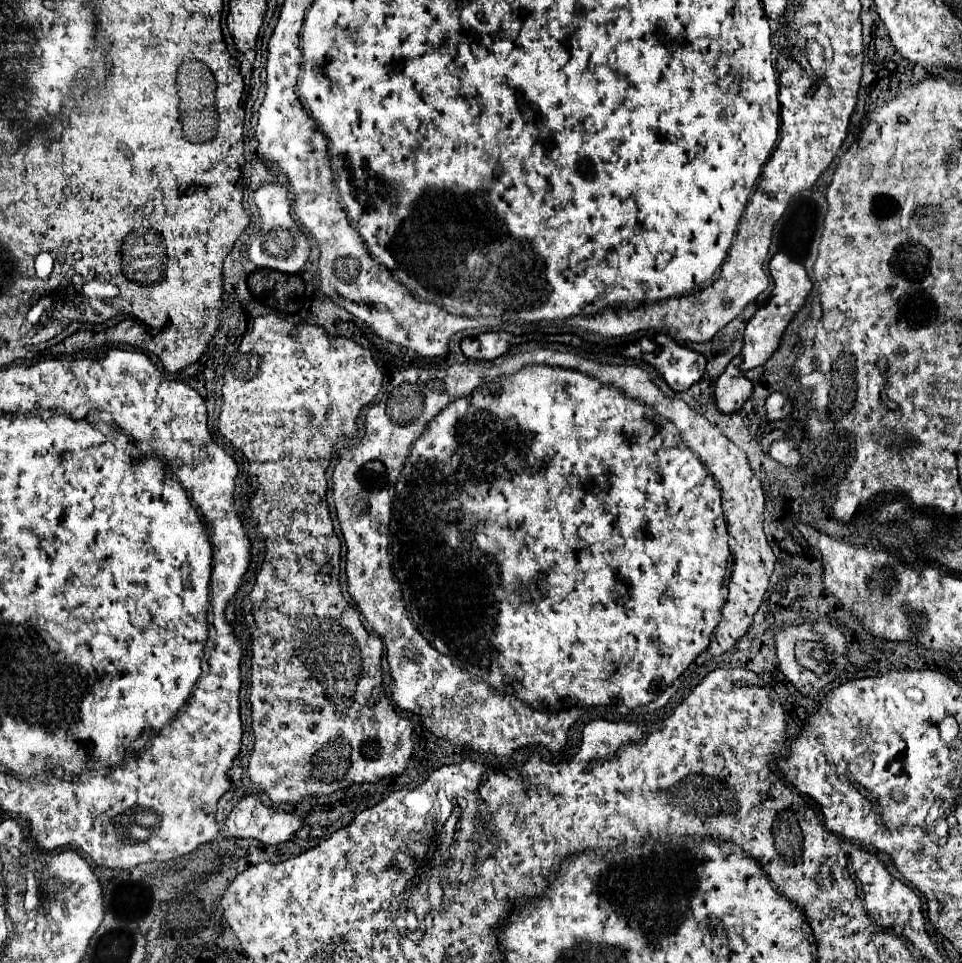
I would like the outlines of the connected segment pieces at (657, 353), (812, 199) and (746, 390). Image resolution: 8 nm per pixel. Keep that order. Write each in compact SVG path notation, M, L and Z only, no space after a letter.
M665 334L631 343L624 349L623 355L651 364L677 392L687 390L693 382L701 380L707 364L705 356L677 344L671 336Z
M813 186L805 192L799 192L797 196L793 196L793 200L789 202L783 218L777 222L775 230L773 230L773 242L771 242L771 250L773 252L787 252L789 256L793 256L795 260L799 260L807 274L813 278L813 264L817 260L817 254L815 254L815 248L817 248L817 242L821 238L821 232L823 232L823 220L825 220L825 212L827 212L827 200L825 200L825 194L819 186Z
M741 356L733 358L727 370L715 382L717 408L725 414L737 412L745 404L745 400L753 394L753 382L745 378L739 364L741 364Z

